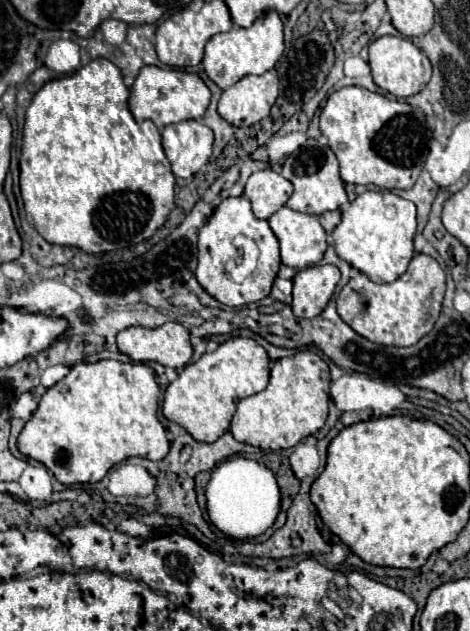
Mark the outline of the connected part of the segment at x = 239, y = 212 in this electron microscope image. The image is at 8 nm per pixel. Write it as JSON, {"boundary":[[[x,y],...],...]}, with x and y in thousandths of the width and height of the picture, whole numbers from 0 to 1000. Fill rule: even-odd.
{"boundary":[[[511,311],[511,314],[481,314],[472,317],[460,330],[455,339],[443,345],[443,352],[434,355],[434,361],[426,365],[421,374],[421,425],[417,425],[417,441],[426,447],[426,453],[455,469],[464,479],[481,482],[481,485],[515,485],[515,482],[532,482],[532,479],[549,479],[557,472],[566,472],[574,466],[579,447],[591,434],[596,425],[596,393],[591,393],[591,380],[579,368],[579,361],[570,358],[566,349],[549,349],[536,339],[532,320]],[[498,371],[519,371],[534,379],[534,385],[543,388],[543,395],[553,396],[553,409],[549,409],[549,425],[536,431],[532,441],[523,441],[515,450],[502,450],[477,428],[481,418],[481,399],[489,399]]]}

